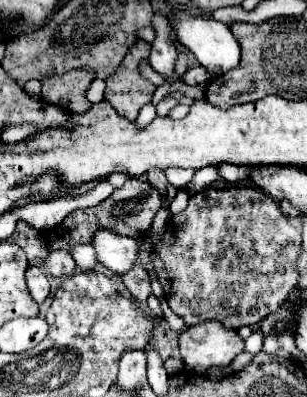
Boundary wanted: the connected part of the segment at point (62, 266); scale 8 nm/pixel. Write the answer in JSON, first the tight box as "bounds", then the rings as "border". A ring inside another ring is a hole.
{"bounds":[45,250,77,278],"border":[[[63,250],[51,252],[51,256],[47,256],[45,260],[45,272],[49,272],[51,276],[57,276],[57,278],[71,276],[75,274],[75,270],[77,270],[75,260],[71,258],[69,252],[63,252]]]}

